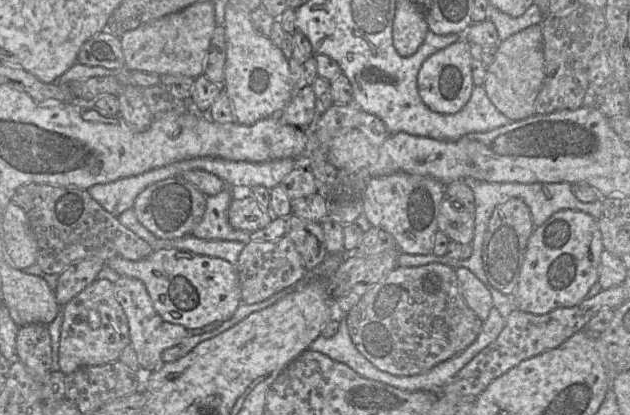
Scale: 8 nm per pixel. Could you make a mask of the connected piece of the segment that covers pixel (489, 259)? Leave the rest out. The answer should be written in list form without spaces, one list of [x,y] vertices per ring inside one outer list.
[[[510,198],[493,210],[485,232],[482,260],[490,284],[503,294],[513,295],[529,238],[535,226],[528,206],[519,198]]]

